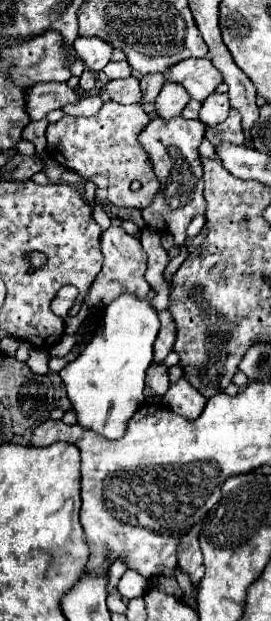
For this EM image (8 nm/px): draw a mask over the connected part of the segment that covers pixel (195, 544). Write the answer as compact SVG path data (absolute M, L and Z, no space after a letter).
M195 526L195 530L189 530L181 538L181 544L177 546L179 568L189 574L193 586L199 586L201 578L203 578L203 556L201 556L199 540L197 540L199 530L201 530L201 526Z

